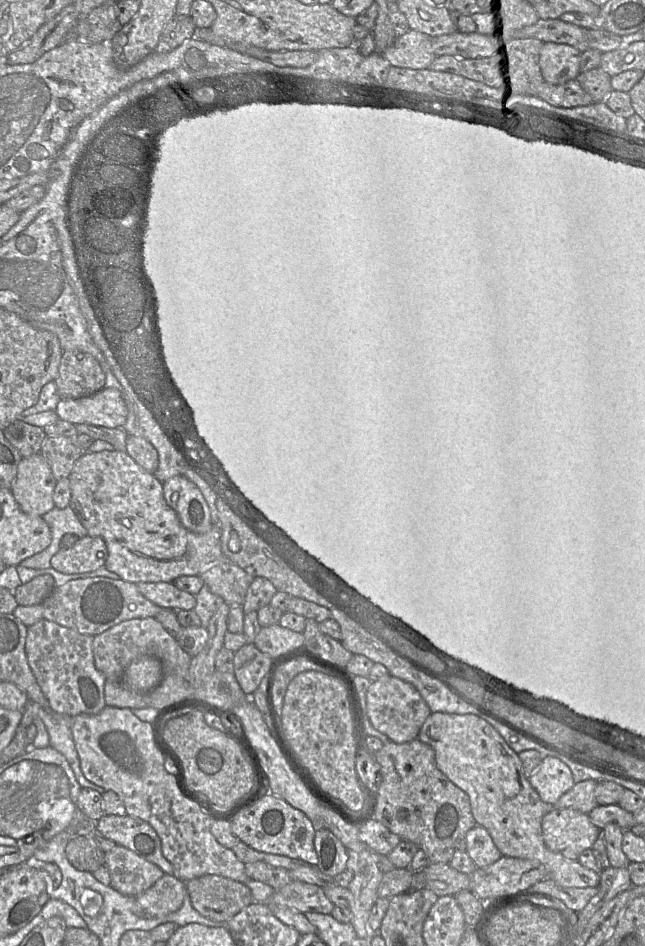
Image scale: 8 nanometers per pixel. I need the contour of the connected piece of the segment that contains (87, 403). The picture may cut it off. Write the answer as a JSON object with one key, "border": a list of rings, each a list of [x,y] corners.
{"border":[[[107,387],[87,397],[61,399],[55,412],[59,419],[72,424],[107,428],[122,428],[127,418],[127,408],[120,392]]]}

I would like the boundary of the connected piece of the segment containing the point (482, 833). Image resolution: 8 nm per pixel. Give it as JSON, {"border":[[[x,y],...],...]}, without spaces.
{"border":[[[481,825],[467,832],[465,851],[477,868],[489,866],[502,856],[489,832]]]}

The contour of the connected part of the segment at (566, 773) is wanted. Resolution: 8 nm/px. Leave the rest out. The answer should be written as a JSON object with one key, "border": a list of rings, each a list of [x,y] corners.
{"border":[[[552,756],[542,758],[539,766],[529,776],[529,782],[540,799],[550,807],[575,784],[571,770]]]}

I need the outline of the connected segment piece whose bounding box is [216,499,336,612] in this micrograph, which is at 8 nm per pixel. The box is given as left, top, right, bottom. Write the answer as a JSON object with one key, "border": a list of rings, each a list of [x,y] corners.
{"border":[[[216,499],[216,510],[221,529],[221,550],[224,558],[236,564],[252,577],[263,577],[269,580],[277,591],[284,592],[291,597],[298,597],[326,609],[336,609],[326,599],[309,587],[285,562],[278,557],[270,547],[256,536],[229,508],[219,499]]]}

